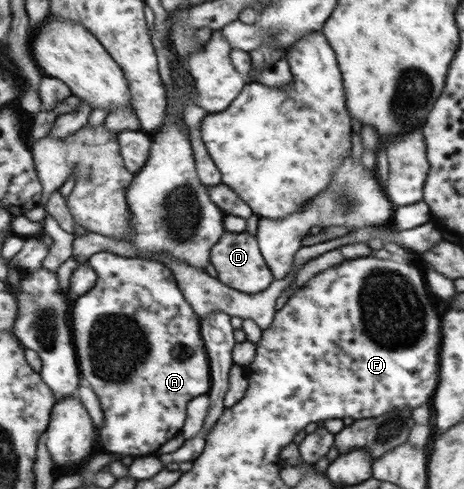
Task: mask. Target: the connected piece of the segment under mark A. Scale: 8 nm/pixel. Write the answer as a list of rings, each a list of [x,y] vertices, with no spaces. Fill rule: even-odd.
[[[101,252],[93,254],[87,263],[96,272],[97,280],[89,292],[78,296],[73,315],[73,328],[76,332],[77,352],[81,352],[81,372],[85,372],[85,376],[81,379],[93,389],[99,399],[101,410],[105,414],[105,421],[101,427],[101,451],[117,456],[117,460],[121,460],[123,456],[147,456],[181,432],[181,428],[185,424],[189,401],[197,396],[207,394],[209,388],[212,388],[212,378],[209,376],[209,358],[207,358],[207,354],[203,358],[206,346],[203,346],[204,340],[201,340],[203,334],[201,322],[199,322],[199,316],[193,312],[192,303],[184,294],[181,294],[176,275],[163,262]]]

